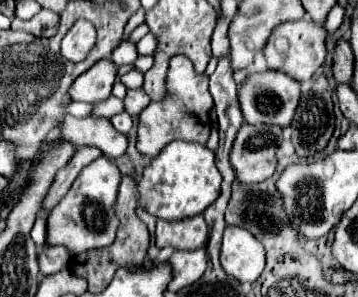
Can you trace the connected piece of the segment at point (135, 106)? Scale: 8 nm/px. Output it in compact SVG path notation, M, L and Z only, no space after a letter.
M142 88L128 90L128 94L124 98L124 104L126 104L126 112L130 116L138 116L150 104L150 98L148 98L148 94Z

